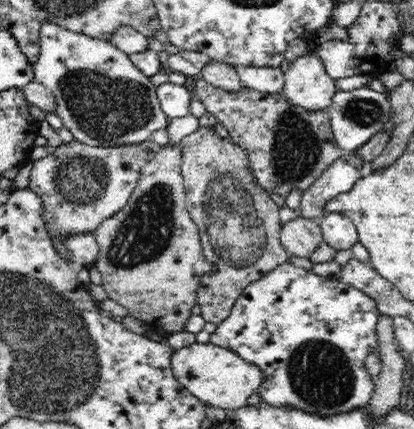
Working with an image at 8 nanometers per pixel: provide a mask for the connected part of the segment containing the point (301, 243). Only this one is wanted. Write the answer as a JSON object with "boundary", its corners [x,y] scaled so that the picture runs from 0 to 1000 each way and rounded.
{"boundary":[[[725,503],[700,513],[684,522],[674,559],[703,597],[749,606],[780,562],[771,513]]]}

